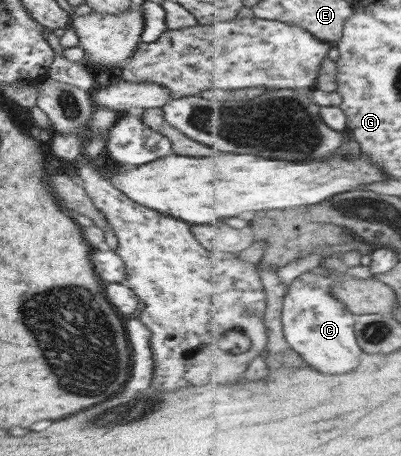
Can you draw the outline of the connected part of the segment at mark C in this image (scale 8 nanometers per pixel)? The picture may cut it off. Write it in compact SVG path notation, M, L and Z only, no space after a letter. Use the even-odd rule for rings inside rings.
M362 265L353 268L343 267L337 270L326 269L305 272L290 285L284 305L285 333L287 339L292 343L293 350L301 353L307 359L307 363L311 363L315 369L319 369L323 373L333 373L333 375L355 371L361 365L361 355L363 355L363 347L359 345L360 341L356 334L357 315L347 307L346 303L334 296L335 284L338 284L343 279L339 274L340 270L346 270L348 278L350 278L351 274L357 274L360 279L375 277L371 266Z

